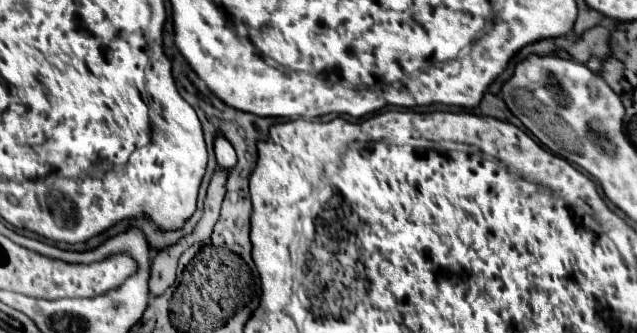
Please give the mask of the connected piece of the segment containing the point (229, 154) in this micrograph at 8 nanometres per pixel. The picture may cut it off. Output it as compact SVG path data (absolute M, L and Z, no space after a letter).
M223 136L215 140L215 160L217 166L223 170L231 170L235 166L235 150Z

